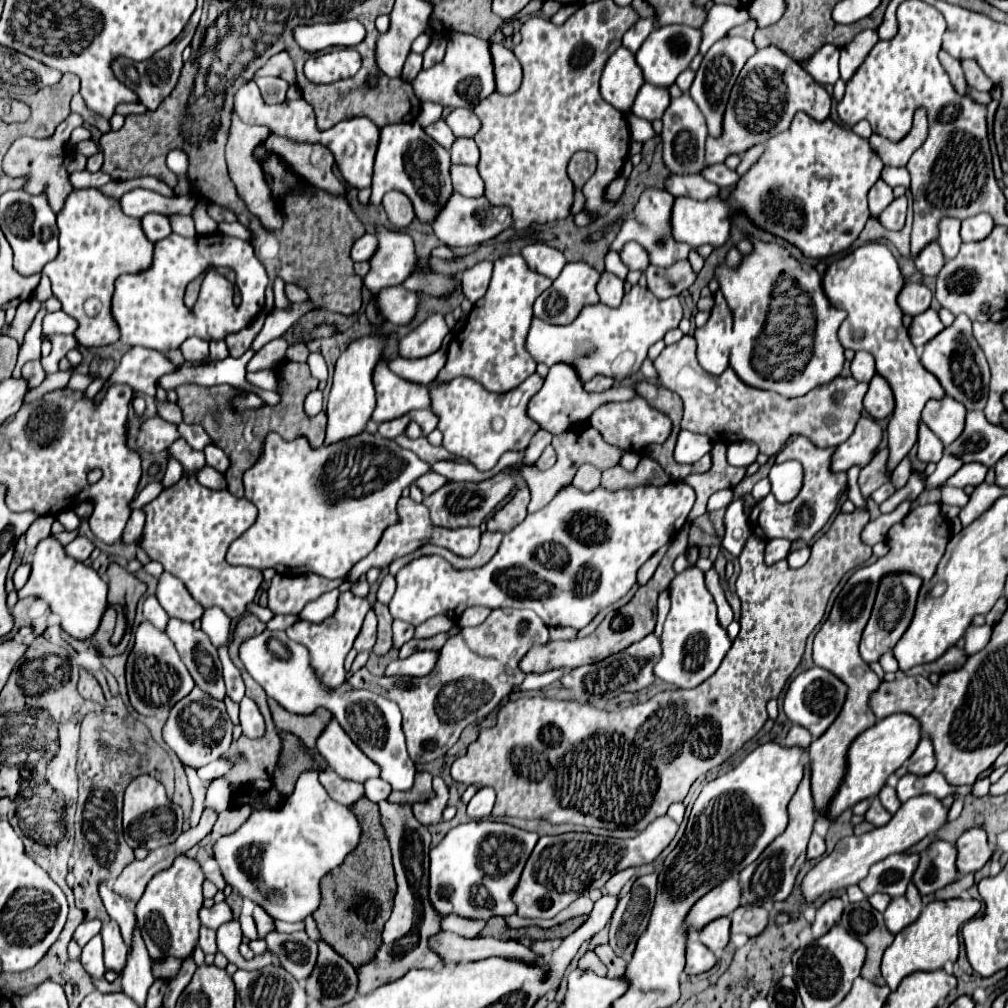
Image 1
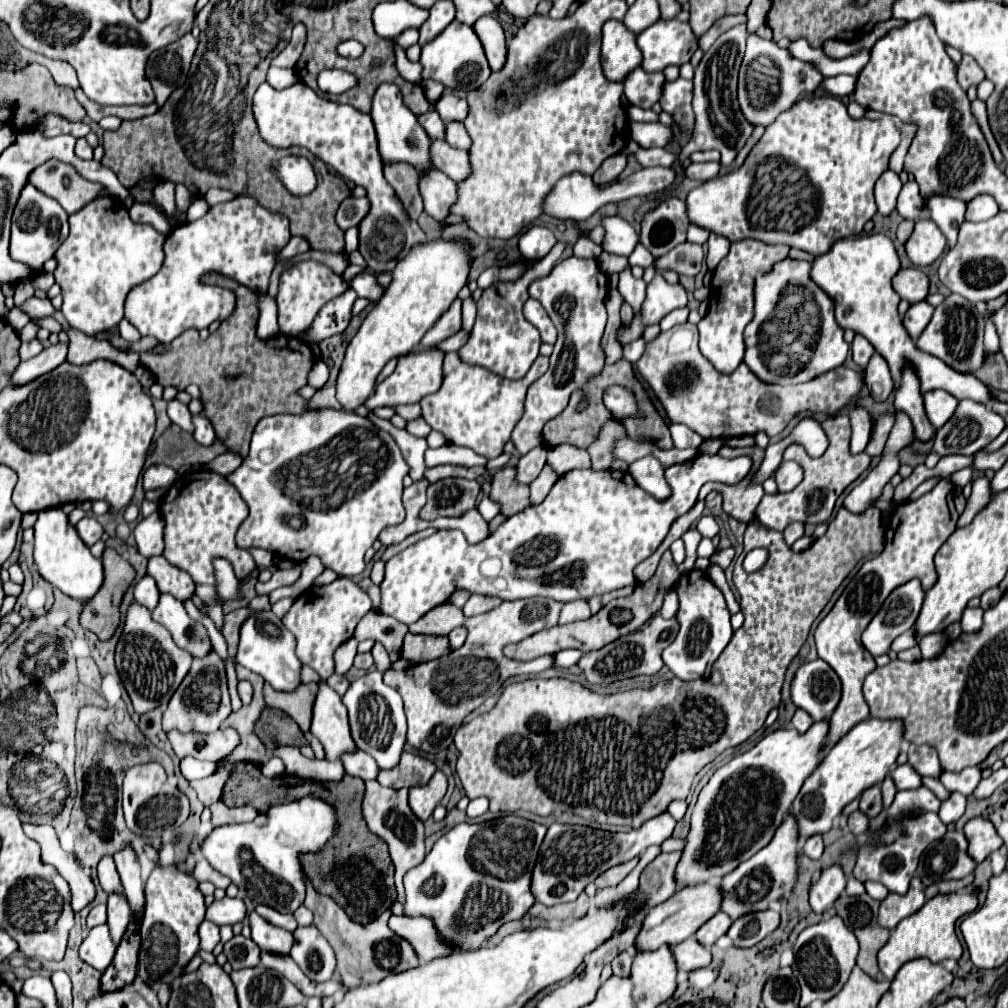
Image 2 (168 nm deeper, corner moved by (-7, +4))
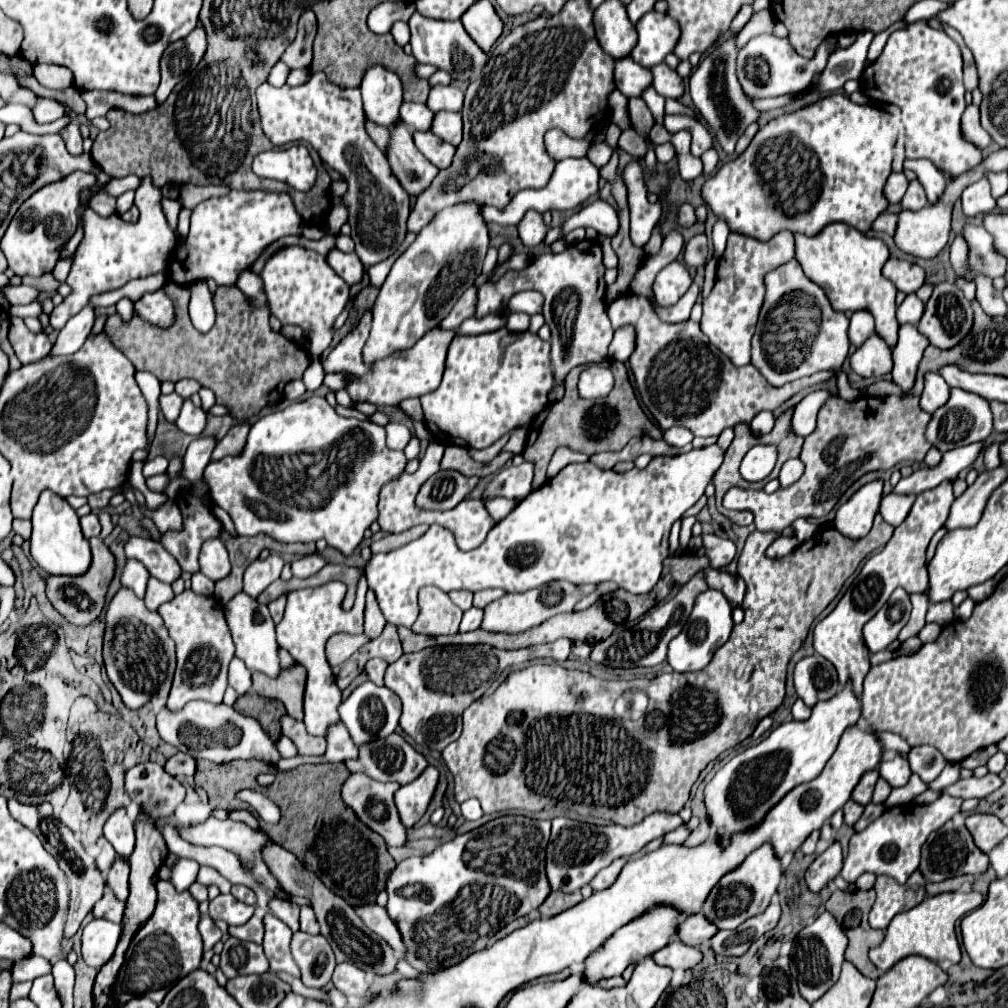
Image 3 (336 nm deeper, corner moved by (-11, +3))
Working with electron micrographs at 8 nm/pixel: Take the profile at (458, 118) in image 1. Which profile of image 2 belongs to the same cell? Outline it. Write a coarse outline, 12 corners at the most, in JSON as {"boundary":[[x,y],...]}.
{"boundary":[[444,91],[436,111],[444,121],[464,121],[468,103],[464,95]]}

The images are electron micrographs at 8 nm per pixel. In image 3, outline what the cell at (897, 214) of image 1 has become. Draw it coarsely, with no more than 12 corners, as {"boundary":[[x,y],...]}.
{"boundary":[[912,180],[902,208],[918,210],[928,204],[918,180]]}

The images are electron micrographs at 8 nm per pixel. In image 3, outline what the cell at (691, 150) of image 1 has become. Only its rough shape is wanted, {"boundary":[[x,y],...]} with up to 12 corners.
{"boundary":[[666,62],[650,68],[652,86],[666,98],[680,98],[682,78]]}

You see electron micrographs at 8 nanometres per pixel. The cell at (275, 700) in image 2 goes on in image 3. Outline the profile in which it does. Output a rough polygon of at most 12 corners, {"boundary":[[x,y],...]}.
{"boundary":[[284,668],[276,678],[252,674],[254,692],[282,700],[296,720],[302,710],[306,670]]}

